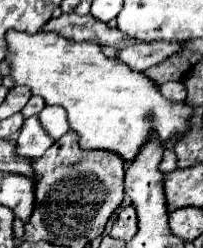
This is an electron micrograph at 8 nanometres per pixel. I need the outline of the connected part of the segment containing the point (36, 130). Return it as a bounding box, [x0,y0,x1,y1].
[16,115,54,159]

